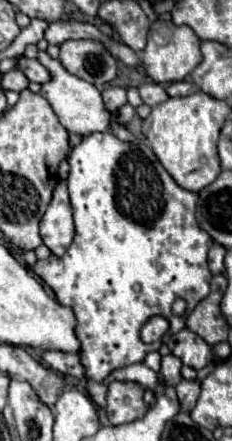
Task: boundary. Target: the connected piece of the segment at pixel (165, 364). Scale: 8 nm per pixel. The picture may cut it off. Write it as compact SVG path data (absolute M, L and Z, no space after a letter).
M166 355L166 357L162 357L162 369L160 369L160 375L166 377L166 383L176 385L176 383L182 379L182 377L180 377L180 367L182 367L182 361L178 361L178 357Z

